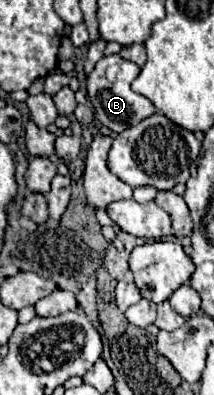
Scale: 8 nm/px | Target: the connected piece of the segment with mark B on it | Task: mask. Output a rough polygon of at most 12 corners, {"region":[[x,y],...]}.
{"region":[[103,56],[87,78],[87,96],[113,132],[157,112],[135,94],[137,64]]}

